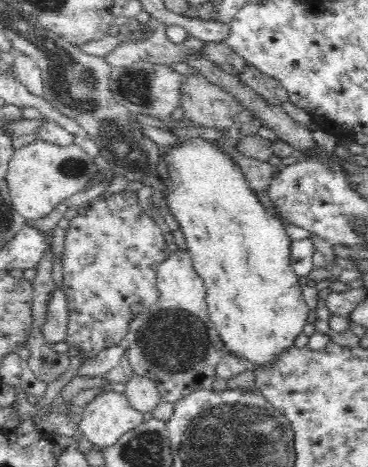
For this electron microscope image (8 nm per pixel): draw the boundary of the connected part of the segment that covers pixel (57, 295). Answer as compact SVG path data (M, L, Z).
M57 285L50 296L48 302L48 316L46 316L46 326L43 326L43 335L46 342L62 342L68 332L68 322L70 311L68 311L67 297Z

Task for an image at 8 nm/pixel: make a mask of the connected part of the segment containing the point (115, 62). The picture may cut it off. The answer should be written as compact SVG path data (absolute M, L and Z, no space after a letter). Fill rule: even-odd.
M160 22L150 39L139 42L120 44L112 52L105 54L103 59L112 67L127 67L138 61L158 64L185 62L188 55L203 56L203 52L195 52L182 43L174 44L167 36L166 25Z

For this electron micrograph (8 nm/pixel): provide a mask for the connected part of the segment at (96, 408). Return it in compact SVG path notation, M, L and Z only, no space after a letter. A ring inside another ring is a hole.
M107 388L82 410L79 430L81 438L92 442L94 448L106 450L142 423L143 414L132 408L125 392Z

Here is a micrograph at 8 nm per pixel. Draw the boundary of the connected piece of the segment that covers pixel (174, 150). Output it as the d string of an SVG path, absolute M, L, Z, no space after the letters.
M201 137L182 138L179 143L174 143L168 147L163 156L163 161L167 166L169 174L168 180L164 181L166 190L163 190L163 198L165 198L167 206L169 206L168 210L170 214L175 218L174 221L179 225L184 234L186 244L188 245L187 250L190 252L195 272L204 281L210 321L218 329L220 338L223 340L228 351L234 353L234 355L240 355L242 359L246 359L246 363L250 363L253 366L253 371L258 370L258 368L264 368L264 365L269 365L277 357L277 354L294 346L294 340L296 336L303 332L302 328L307 324L310 314L309 308L302 296L303 286L300 286L300 278L291 268L290 256L293 241L286 234L286 225L260 203L260 199L258 199L256 193L248 185L242 169L236 165L236 161L230 157L230 154L222 151L214 141Z

